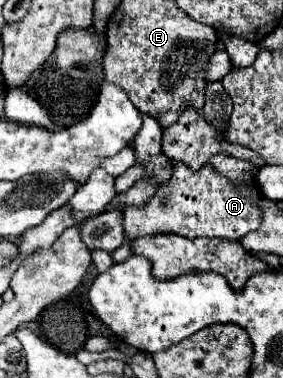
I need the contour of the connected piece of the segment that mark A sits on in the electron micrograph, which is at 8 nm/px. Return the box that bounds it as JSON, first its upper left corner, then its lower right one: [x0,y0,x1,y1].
[123,160,263,240]

